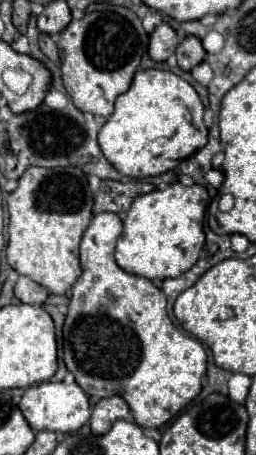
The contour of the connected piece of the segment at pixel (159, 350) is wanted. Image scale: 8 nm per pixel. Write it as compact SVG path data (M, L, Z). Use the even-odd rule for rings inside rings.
M99 213L93 217L93 221L89 223L83 239L81 239L81 277L75 281L73 285L73 295L71 295L71 303L69 303L69 311L67 311L67 317L65 317L65 325L63 325L63 361L67 365L67 369L75 375L75 381L79 383L79 387L87 393L87 395L97 395L97 397L111 397L111 395L121 395L129 409L133 411L133 417L135 417L135 423L139 427L163 427L167 421L171 421L189 401L193 401L199 391L201 391L201 381L203 381L203 375L207 371L207 353L203 349L200 341L197 341L195 337L189 337L185 333L181 333L173 323L171 319L167 317L167 299L165 299L165 293L161 289L157 289L149 279L145 277L139 277L139 275L131 275L131 273L125 273L117 263L115 263L115 243L119 239L123 231L123 223L121 219L115 215L115 213Z

